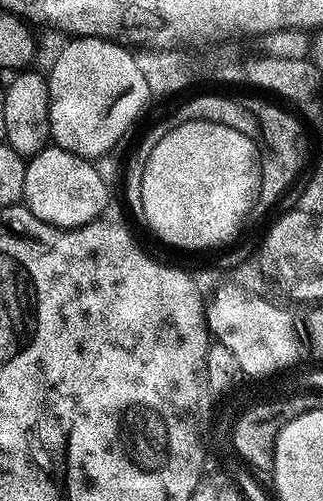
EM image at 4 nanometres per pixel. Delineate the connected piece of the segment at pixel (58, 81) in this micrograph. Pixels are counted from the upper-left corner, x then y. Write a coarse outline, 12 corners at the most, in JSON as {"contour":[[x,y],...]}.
{"contour":[[76,37],[51,66],[50,141],[110,155],[151,86],[128,47]]}

